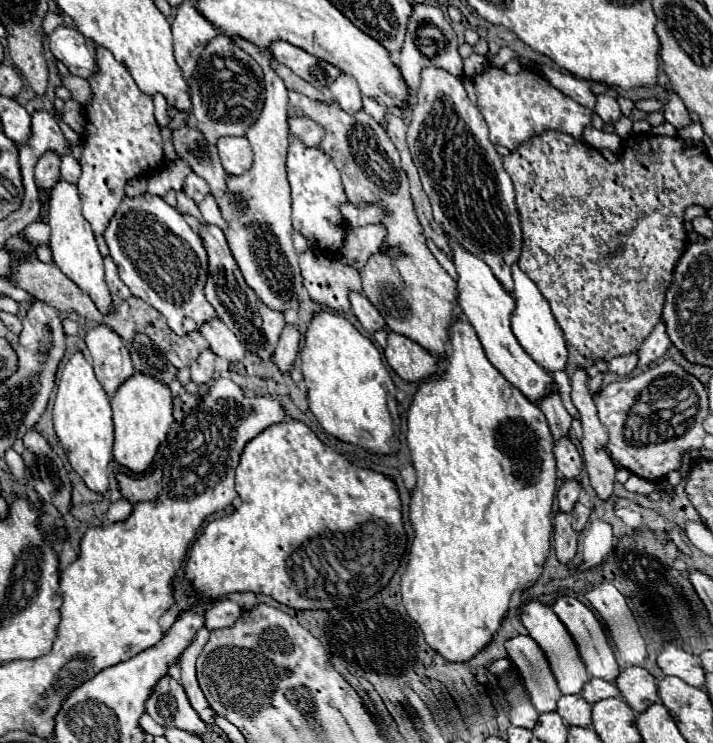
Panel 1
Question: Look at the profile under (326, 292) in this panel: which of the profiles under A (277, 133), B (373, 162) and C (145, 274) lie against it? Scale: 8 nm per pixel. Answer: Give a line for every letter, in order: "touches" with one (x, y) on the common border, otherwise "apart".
A: touches (300, 273)
B: touches (360, 281)
C: apart

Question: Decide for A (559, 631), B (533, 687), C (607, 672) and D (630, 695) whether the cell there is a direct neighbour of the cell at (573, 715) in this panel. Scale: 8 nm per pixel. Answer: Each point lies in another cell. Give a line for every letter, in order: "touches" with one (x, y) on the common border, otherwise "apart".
A: touches (571, 694)
B: touches (557, 703)
C: apart
D: apart

